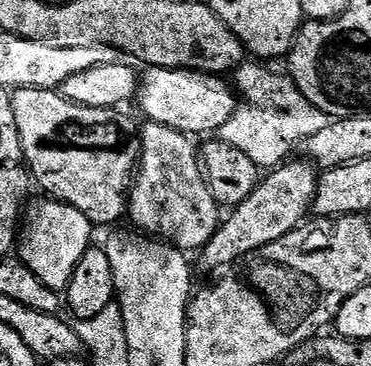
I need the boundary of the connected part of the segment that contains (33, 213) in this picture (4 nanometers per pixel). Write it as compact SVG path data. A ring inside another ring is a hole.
M53 199L42 200L46 201L31 200L25 206L16 242L16 253L28 267L28 271L32 271L36 279L40 279L40 283L44 283L50 289L62 291L72 279L72 271L76 271L76 263L80 263L84 251L91 248L92 226L83 213L76 211L76 207Z

